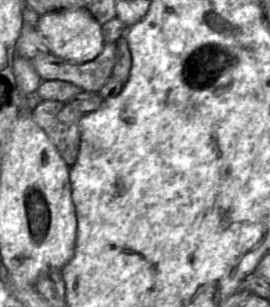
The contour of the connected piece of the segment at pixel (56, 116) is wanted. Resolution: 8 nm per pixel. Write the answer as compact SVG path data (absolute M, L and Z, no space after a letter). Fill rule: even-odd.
M40 101L32 111L34 121L49 137L69 169L79 154L83 115L70 103L60 101Z

